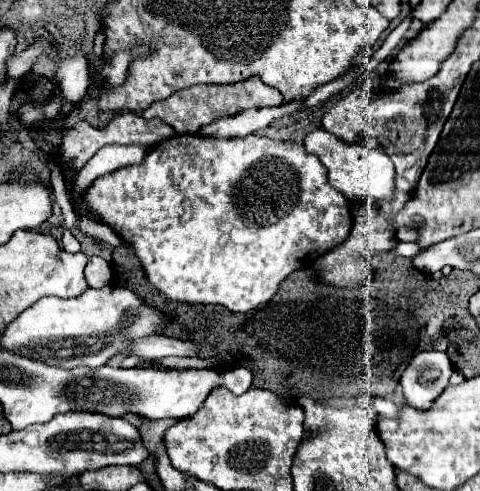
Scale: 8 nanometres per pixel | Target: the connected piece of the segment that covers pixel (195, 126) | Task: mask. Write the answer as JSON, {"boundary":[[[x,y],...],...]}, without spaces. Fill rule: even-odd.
{"boundary":[[[256,75],[256,77],[250,77],[240,83],[232,83],[232,85],[196,85],[190,89],[180,89],[180,91],[172,93],[168,99],[152,103],[142,113],[142,117],[144,119],[156,117],[156,119],[168,123],[178,135],[182,135],[182,133],[196,133],[200,129],[200,125],[208,125],[218,119],[238,115],[244,109],[274,107],[274,105],[282,105],[282,103],[284,103],[282,93],[278,89],[262,83],[262,79]]]}

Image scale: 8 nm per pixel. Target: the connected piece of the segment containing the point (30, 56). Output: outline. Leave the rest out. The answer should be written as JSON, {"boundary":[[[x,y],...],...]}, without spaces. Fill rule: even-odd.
{"boundary":[[[38,39],[28,51],[12,55],[6,61],[6,77],[20,77],[20,75],[28,73],[32,69],[32,63],[36,61],[36,57],[42,53],[42,49],[48,49],[48,43],[44,39]]]}

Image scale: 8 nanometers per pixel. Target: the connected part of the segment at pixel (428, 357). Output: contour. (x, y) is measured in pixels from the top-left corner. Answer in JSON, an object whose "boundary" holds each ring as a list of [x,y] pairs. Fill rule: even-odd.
{"boundary":[[[426,349],[412,357],[408,367],[400,377],[404,389],[404,399],[412,407],[430,407],[432,399],[444,391],[454,367],[446,353],[436,349]]]}

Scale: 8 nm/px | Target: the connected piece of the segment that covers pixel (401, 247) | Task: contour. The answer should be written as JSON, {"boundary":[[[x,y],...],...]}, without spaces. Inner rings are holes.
{"boundary":[[[398,241],[396,243],[396,247],[394,249],[390,249],[390,253],[394,253],[394,255],[400,255],[400,257],[412,257],[412,255],[416,255],[420,251],[420,247],[416,245],[416,243],[404,243],[404,241]]]}

